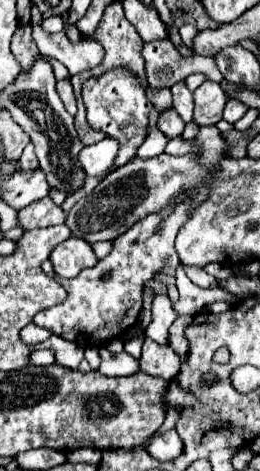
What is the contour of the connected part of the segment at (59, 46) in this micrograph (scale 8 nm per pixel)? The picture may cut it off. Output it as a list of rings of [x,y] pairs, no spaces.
[[[41,26],[33,28],[33,40],[41,54],[63,62],[71,76],[97,68],[103,62],[103,46],[95,40],[81,40],[79,44],[73,44],[65,36],[65,32],[47,34]]]

